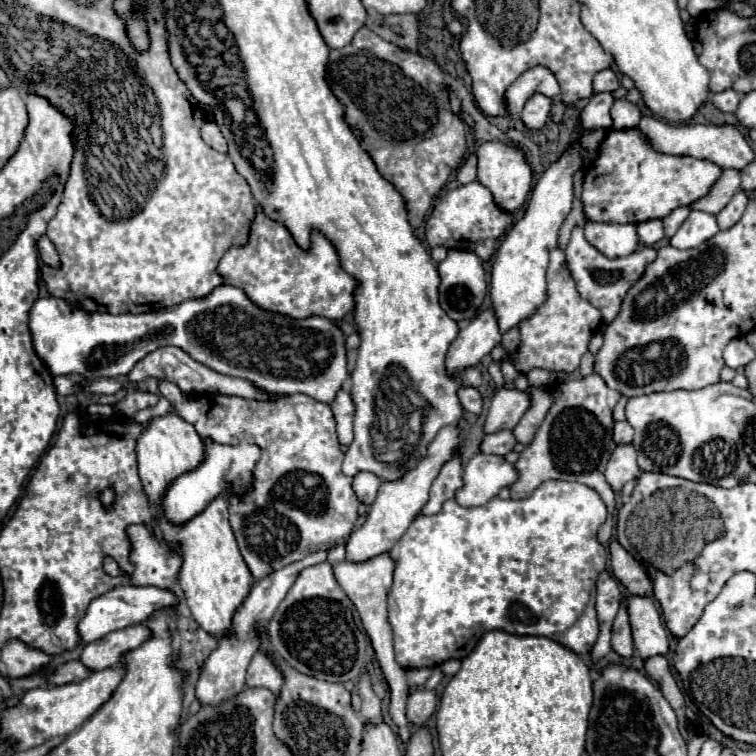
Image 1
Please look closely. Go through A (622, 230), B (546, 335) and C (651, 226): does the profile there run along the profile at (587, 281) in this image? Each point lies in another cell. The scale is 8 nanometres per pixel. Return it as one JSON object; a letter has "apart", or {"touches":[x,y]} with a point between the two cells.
{"A":{"touches":[601,251]},"B":{"touches":[578,291]},"C":{"touches":[647,246]}}

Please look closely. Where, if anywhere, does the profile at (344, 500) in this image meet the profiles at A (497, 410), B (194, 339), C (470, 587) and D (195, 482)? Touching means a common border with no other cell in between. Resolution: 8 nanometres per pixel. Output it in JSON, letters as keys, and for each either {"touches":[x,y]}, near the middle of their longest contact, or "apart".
{"A":"apart","B":{"touches":[306,394]},"C":"apart","D":{"touches":[253,468]}}

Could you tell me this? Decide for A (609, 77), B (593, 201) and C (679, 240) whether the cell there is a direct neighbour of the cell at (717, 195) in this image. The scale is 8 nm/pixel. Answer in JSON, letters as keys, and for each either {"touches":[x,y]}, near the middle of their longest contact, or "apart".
{"A":"apart","B":{"touches":[708,191]},"C":{"touches":[704,212]}}

